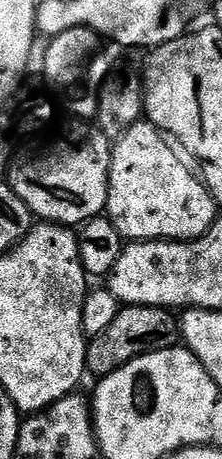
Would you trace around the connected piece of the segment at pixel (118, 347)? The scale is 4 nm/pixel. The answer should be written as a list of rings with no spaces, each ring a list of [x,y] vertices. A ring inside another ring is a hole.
[[[126,305],[119,310],[116,321],[112,321],[112,325],[108,325],[108,329],[104,329],[104,333],[95,335],[89,340],[86,348],[86,370],[90,375],[94,374],[98,375],[97,377],[105,377],[116,369],[120,369],[125,363],[131,363],[136,357],[147,355],[153,351],[163,351],[169,347],[176,347],[181,343],[182,325],[179,316],[173,310],[165,307]]]

